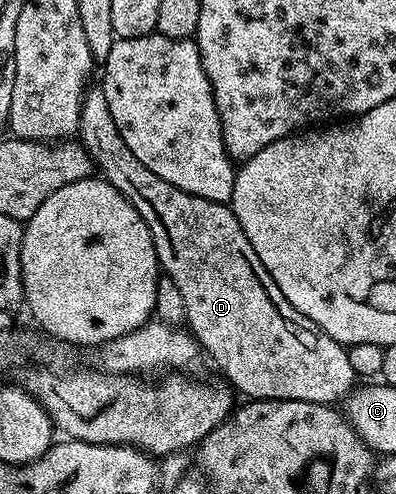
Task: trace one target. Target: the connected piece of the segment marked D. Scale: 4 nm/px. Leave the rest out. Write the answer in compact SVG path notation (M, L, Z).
M87 86L86 93L82 97L77 138L80 140L83 149L90 155L90 162L96 168L97 174L106 182L111 183L130 202L132 209L136 209L136 213L140 213L140 217L144 217L144 225L148 225L148 233L152 233L152 245L156 245L158 266L164 272L165 278L170 279L172 285L176 285L176 289L180 289L180 294L184 300L184 313L186 314L185 326L190 334L197 339L199 348L205 354L207 351L210 354L211 361L222 370L223 377L227 379L223 380L239 396L246 395L242 397L250 401L256 399L295 399L296 401L312 401L313 403L327 405L334 405L345 400L346 396L356 386L356 376L352 365L348 362L346 347L337 343L332 337L328 337L328 333L319 331L316 324L308 321L308 317L304 317L304 313L297 311L286 300L284 293L280 293L276 281L272 281L272 277L264 269L260 257L256 257L256 249L252 249L244 229L240 229L240 221L236 221L234 210L231 207L224 203L208 201L204 197L196 197L192 193L184 193L184 189L176 189L176 185L168 185L168 181L164 181L164 177L156 177L156 173L152 173L152 169L148 169L148 165L140 165L140 161L136 161L136 157L132 157L132 149L128 149L128 145L124 145L124 137L120 137L120 129L116 129L116 121L112 121L112 112L108 110L108 97L104 97L101 86Z

